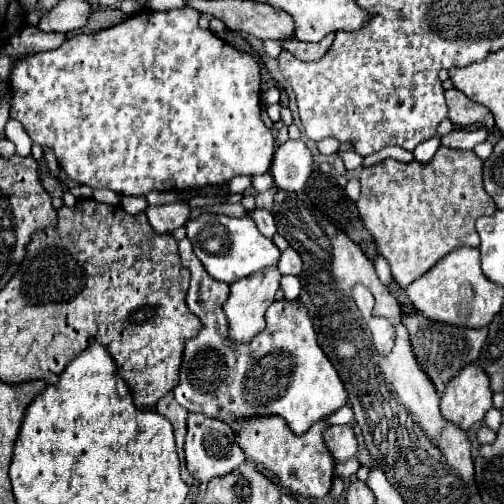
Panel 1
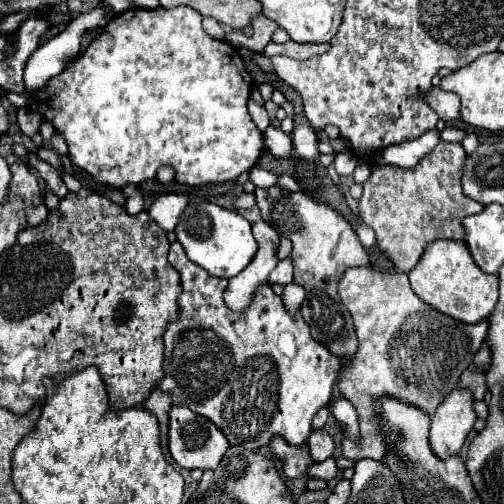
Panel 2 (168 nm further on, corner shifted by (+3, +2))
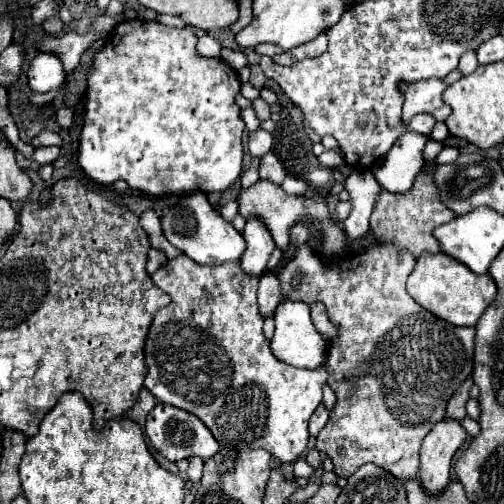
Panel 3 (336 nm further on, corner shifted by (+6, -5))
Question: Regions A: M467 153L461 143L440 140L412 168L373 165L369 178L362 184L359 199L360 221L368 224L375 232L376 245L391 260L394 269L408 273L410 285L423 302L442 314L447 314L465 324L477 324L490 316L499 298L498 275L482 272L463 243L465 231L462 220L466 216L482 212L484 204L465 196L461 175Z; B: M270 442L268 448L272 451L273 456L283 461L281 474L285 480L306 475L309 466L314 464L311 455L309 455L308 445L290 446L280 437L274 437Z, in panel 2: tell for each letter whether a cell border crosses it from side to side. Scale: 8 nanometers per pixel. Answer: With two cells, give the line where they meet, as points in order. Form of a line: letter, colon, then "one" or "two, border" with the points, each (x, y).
A: two, border (462, 241), (446, 238), (434, 239), (424, 248), (418, 261), (408, 273)
B: one

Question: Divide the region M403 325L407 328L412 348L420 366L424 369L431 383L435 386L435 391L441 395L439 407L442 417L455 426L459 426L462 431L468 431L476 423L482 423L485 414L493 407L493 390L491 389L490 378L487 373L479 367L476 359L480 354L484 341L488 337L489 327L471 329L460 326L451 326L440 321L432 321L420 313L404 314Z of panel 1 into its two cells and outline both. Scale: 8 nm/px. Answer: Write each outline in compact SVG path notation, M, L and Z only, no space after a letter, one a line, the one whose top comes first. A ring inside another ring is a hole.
M417 312L404 314L402 322L408 330L414 354L430 377L438 395L444 392L453 376L456 376L466 364L477 359L489 333L489 327L486 326L477 329L451 326L440 321L432 321Z
M476 360L466 364L456 376L450 379L441 394L439 407L442 417L459 426L462 431L468 431L473 424L482 423L485 414L493 407L493 390L490 378L479 367Z

